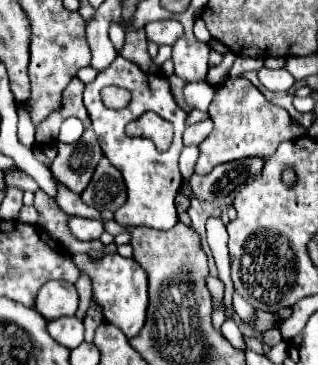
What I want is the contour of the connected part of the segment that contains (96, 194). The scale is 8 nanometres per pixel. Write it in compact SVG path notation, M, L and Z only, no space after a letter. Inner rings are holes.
M102 158L100 164L96 166L96 172L82 192L82 202L104 212L116 212L124 202L126 202L126 186L120 176L120 172L106 160Z

